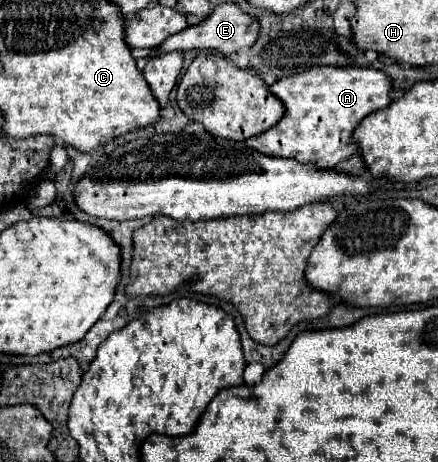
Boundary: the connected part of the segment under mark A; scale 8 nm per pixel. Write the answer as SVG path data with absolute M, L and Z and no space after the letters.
M314 66L297 76L277 80L271 92L285 104L285 118L263 134L249 138L247 146L267 156L295 158L301 164L315 162L319 168L335 168L359 150L353 132L361 120L393 102L393 80L375 68Z

